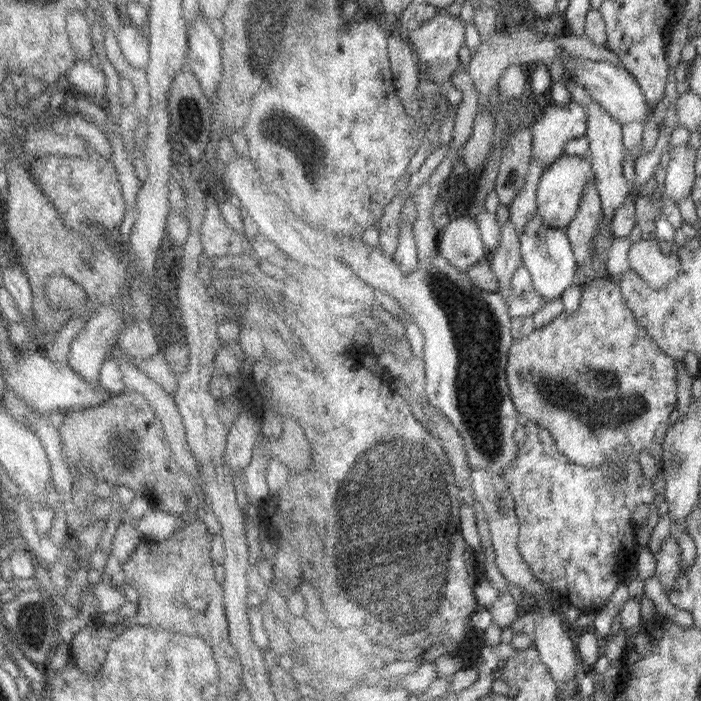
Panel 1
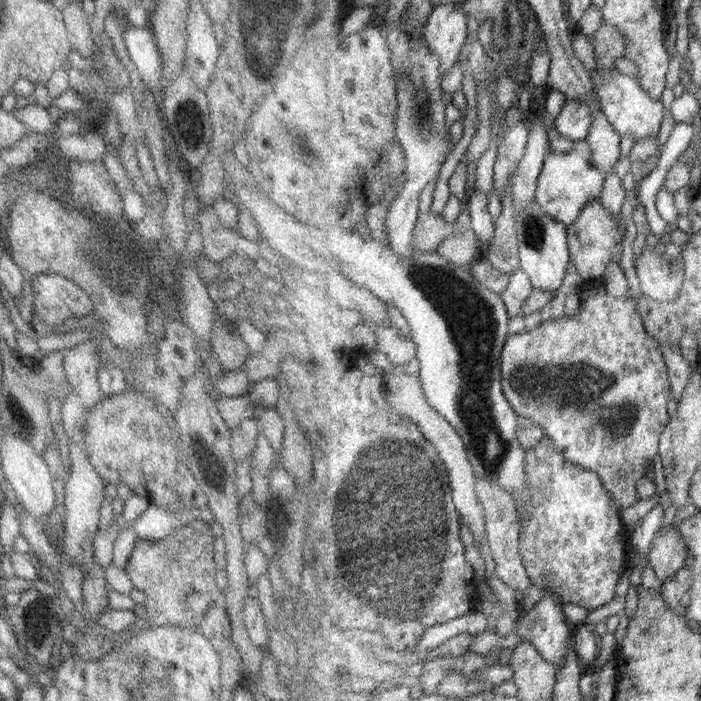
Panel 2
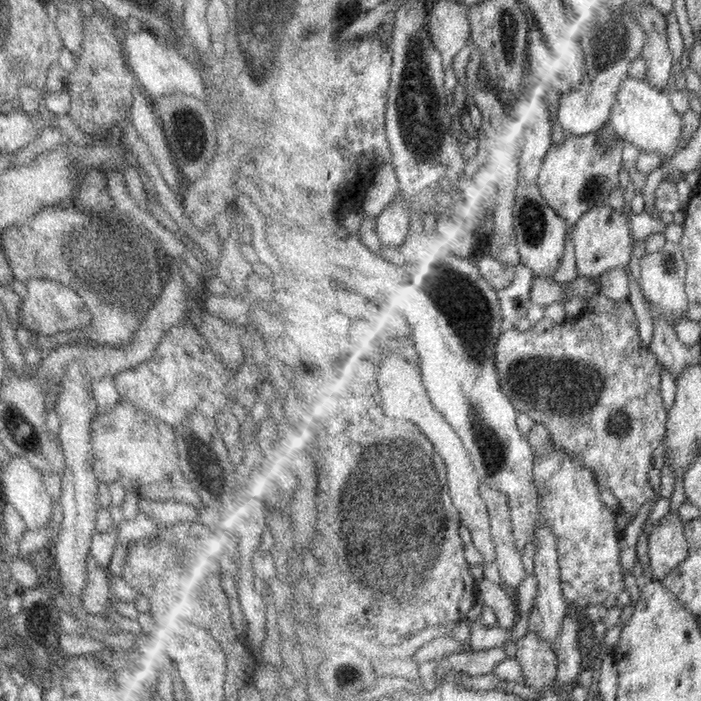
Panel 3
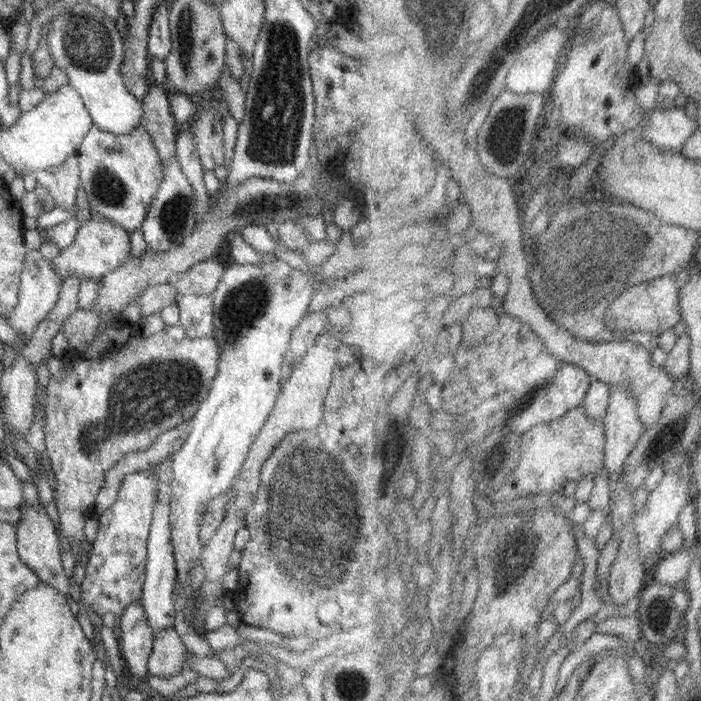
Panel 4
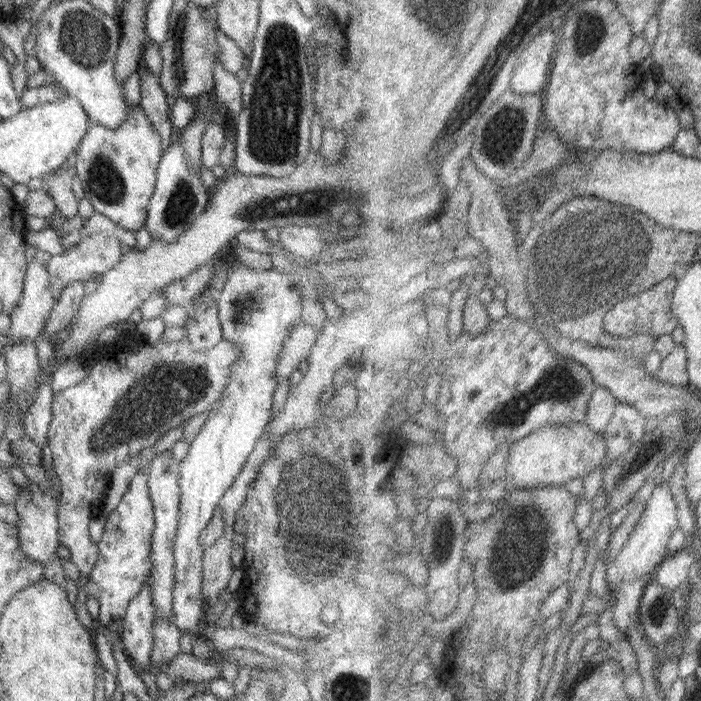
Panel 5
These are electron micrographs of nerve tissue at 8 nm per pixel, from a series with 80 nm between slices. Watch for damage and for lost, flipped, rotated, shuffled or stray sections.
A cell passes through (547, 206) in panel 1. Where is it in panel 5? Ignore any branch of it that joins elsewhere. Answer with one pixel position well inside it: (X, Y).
(116, 166)

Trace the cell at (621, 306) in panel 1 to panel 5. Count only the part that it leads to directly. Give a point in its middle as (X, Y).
(130, 400)

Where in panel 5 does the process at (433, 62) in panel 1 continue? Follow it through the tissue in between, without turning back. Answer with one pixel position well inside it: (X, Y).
(236, 12)

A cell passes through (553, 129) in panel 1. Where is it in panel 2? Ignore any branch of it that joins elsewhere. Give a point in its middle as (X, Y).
(575, 122)

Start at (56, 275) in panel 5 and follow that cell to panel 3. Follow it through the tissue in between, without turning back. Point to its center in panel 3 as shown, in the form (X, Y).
(604, 241)

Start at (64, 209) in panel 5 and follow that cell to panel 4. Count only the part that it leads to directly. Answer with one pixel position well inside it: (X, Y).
(61, 183)

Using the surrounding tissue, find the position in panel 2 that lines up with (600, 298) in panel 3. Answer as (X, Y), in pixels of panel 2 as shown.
(597, 302)

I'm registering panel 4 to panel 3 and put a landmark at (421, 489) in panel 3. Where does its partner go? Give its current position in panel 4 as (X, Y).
(282, 493)

